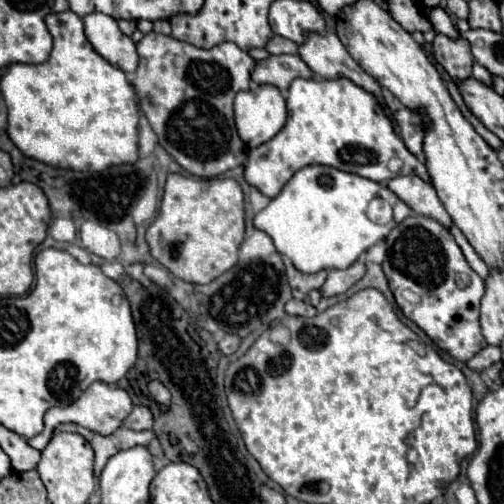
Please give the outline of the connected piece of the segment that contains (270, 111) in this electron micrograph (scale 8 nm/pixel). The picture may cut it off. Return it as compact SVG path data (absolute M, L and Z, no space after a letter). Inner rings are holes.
M257 85L235 97L235 125L249 147L269 141L285 125L287 107L281 91L273 85Z

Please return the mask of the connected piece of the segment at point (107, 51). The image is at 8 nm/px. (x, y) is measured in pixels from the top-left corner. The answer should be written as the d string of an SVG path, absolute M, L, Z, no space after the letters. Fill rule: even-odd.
M89 13L83 17L85 37L91 47L107 59L113 67L131 75L137 69L137 49L131 37L123 35L117 27L117 21L105 13Z

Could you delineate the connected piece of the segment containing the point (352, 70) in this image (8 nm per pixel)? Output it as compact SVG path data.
M315 31L305 33L305 41L299 45L299 57L309 65L309 69L317 77L333 79L345 75L365 91L373 93L383 103L379 83L355 63L355 59L347 53L347 49L333 31L325 35Z

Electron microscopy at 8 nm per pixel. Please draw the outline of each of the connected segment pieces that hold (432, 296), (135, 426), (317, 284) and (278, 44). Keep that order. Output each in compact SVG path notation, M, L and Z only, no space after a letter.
M423 215L403 219L387 235L387 257L383 273L395 303L427 337L453 359L467 363L485 347L477 307L483 297L483 279L469 267L447 227Z
M133 407L133 411L125 417L123 427L133 429L133 431L149 431L153 427L153 415L149 407Z
M287 263L287 277L289 277L289 283L291 287L307 293L311 289L321 289L325 279L327 279L327 271L319 271L319 273L313 273L313 275L307 275L307 273L301 273L297 271L291 263Z
M273 35L269 39L269 43L265 45L265 49L271 53L271 55L281 55L281 53L297 53L297 43L281 37L281 35Z

